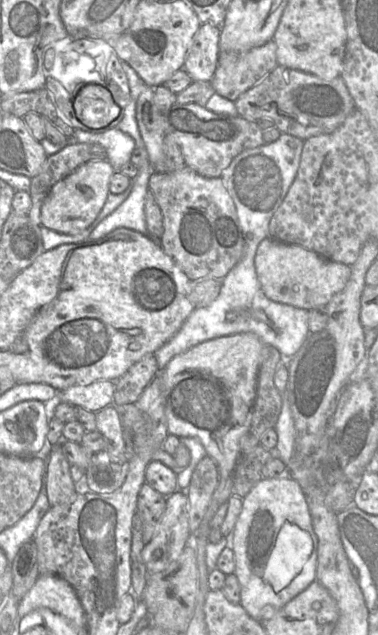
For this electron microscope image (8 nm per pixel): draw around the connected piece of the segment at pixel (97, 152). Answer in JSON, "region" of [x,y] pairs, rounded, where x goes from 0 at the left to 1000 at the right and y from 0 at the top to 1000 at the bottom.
{"region":[[[185,222],[156,239],[127,244],[108,269],[82,280],[74,343],[108,354],[108,324],[135,294],[228,255],[280,250],[280,236],[267,228],[201,222]]]}

